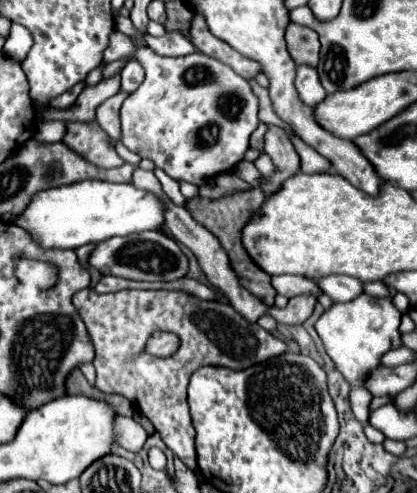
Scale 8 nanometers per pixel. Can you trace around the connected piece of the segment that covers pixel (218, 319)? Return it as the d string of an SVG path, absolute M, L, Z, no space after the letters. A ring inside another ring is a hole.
M86 287L72 297L72 305L76 307L78 315L82 317L84 325L88 329L88 335L94 343L94 349L96 349L96 357L94 357L96 387L104 393L118 393L118 395L126 397L136 407L138 413L146 415L152 421L154 429L160 433L166 447L172 449L174 455L192 471L198 469L198 463L196 463L196 451L194 451L194 427L192 427L188 403L186 403L186 387L188 387L190 375L204 365L220 365L220 367L228 367L228 369L248 369L250 365L264 363L264 361L288 351L286 341L264 331L260 325L248 323L234 307L230 307L226 303L216 303L216 301L200 301L200 299L188 295L186 291L130 289L130 291L98 295L94 289ZM156 331L174 333L180 339L180 347L174 355L154 357L144 351L146 341Z

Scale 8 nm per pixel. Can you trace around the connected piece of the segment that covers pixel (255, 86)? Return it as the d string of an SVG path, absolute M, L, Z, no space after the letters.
M249 79L248 81L255 95L259 99L258 117L260 121L286 129L286 131L288 131L288 135L296 135L296 133L292 133L292 129L288 127L288 124L283 122L274 112L268 89L261 87L254 79Z

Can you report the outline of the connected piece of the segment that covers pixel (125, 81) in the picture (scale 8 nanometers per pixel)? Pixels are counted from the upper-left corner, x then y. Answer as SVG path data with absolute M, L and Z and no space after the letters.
M128 61L120 75L122 75L122 89L126 93L134 93L144 81L144 69L138 61Z

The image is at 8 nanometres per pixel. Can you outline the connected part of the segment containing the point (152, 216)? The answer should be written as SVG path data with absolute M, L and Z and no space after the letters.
M80 181L64 187L52 187L52 191L40 191L32 197L32 203L16 215L12 221L28 235L32 241L40 243L44 249L66 249L62 245L88 245L100 243L114 235L130 235L138 231L148 231L164 225L162 203L132 183L106 183L106 181Z

